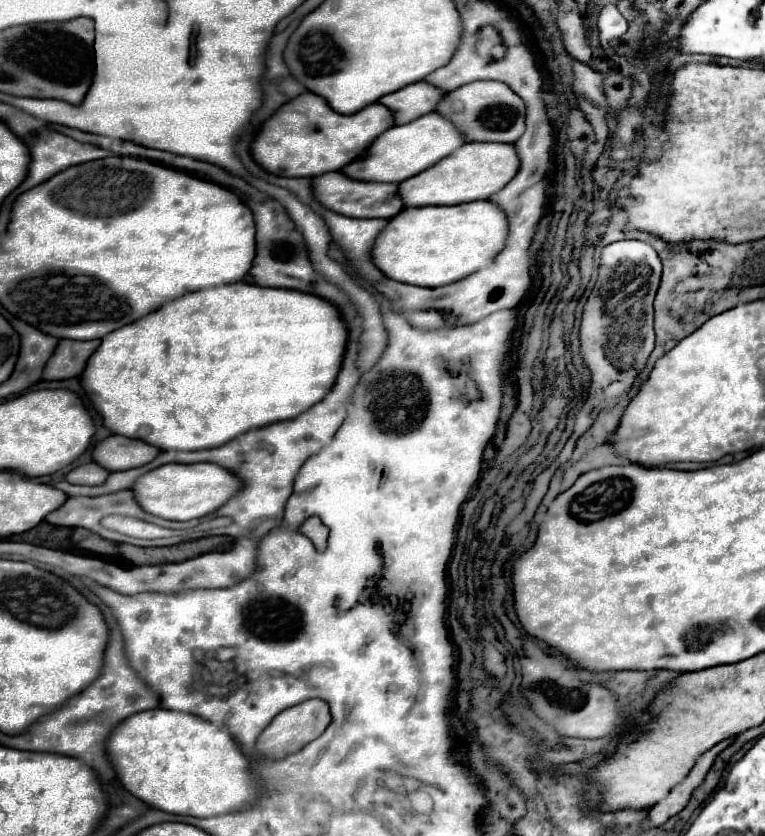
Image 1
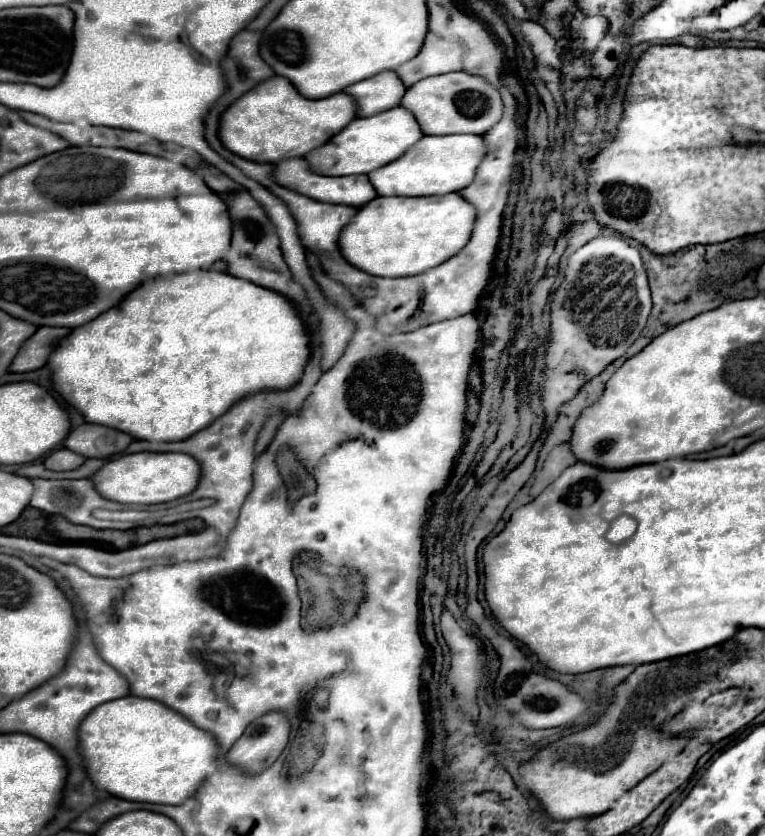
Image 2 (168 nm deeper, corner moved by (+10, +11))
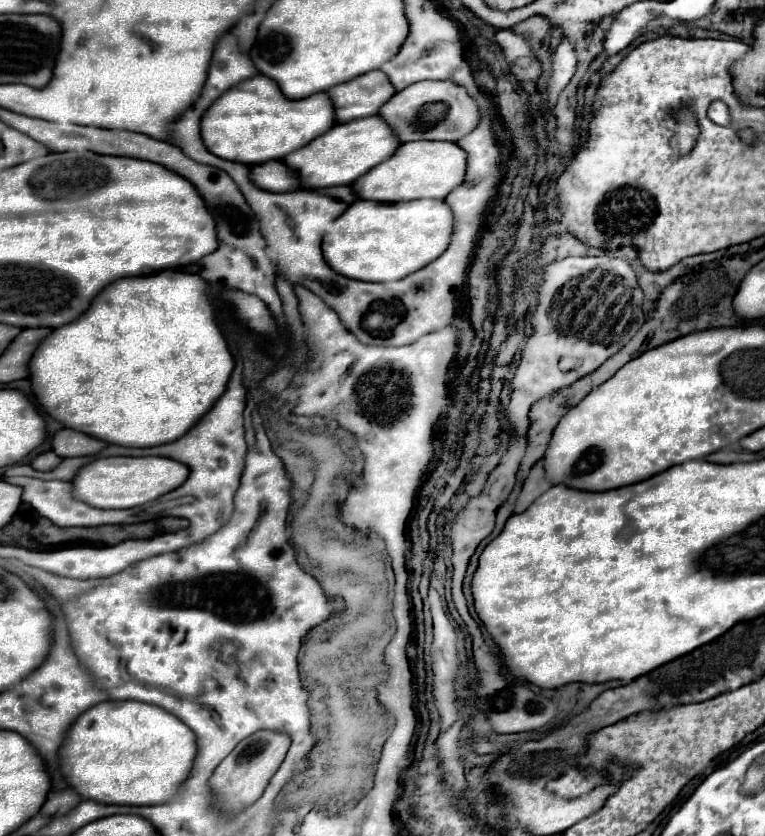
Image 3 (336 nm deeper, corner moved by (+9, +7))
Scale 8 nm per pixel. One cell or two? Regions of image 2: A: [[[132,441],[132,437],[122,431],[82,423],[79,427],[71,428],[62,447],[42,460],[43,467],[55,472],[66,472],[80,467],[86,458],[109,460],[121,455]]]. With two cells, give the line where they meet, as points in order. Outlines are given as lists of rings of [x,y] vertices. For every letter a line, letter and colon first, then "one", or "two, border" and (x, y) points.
A: two, border (62, 447), (69, 448), (85, 458)

